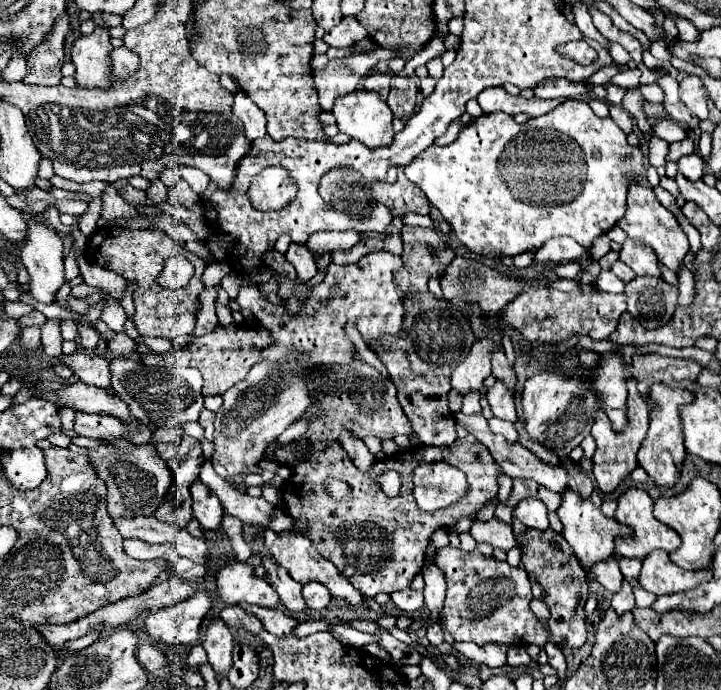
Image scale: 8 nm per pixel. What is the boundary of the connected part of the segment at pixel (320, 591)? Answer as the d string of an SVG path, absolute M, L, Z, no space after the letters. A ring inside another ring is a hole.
M316 582L304 584L302 598L310 610L320 610L320 608L326 608L330 604L328 588L324 588L324 584L316 584Z

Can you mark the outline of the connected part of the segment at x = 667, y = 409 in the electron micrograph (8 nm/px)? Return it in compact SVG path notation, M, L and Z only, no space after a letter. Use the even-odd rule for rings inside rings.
M652 384L648 398L656 404L656 408L650 410L650 428L648 436L644 438L640 450L638 450L638 464L648 472L648 476L658 486L674 486L680 476L680 464L686 456L684 438L682 438L682 424L678 420L678 410L682 404L690 404L694 400L694 394L690 390L682 388L670 388L666 384Z

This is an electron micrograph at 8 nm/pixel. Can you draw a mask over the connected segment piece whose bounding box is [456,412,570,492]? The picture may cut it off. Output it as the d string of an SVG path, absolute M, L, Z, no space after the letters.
M458 412L458 414L456 414L456 422L458 422L460 426L464 426L464 428L466 428L476 440L480 440L484 446L488 446L492 458L496 460L496 464L498 464L508 476L512 476L512 478L528 478L528 480L534 480L534 482L546 486L546 488L552 490L552 492L564 492L564 488L568 488L568 478L570 478L570 476L568 476L566 468L564 468L560 462L558 462L558 464L550 464L550 462L538 458L536 454L532 454L532 452L530 452L528 448L524 448L520 442L508 444L502 436L496 436L494 432L490 432L488 420L486 420L482 414L466 416L466 414Z

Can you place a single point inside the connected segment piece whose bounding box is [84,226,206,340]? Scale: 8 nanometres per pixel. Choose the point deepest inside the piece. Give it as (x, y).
(138, 255)

